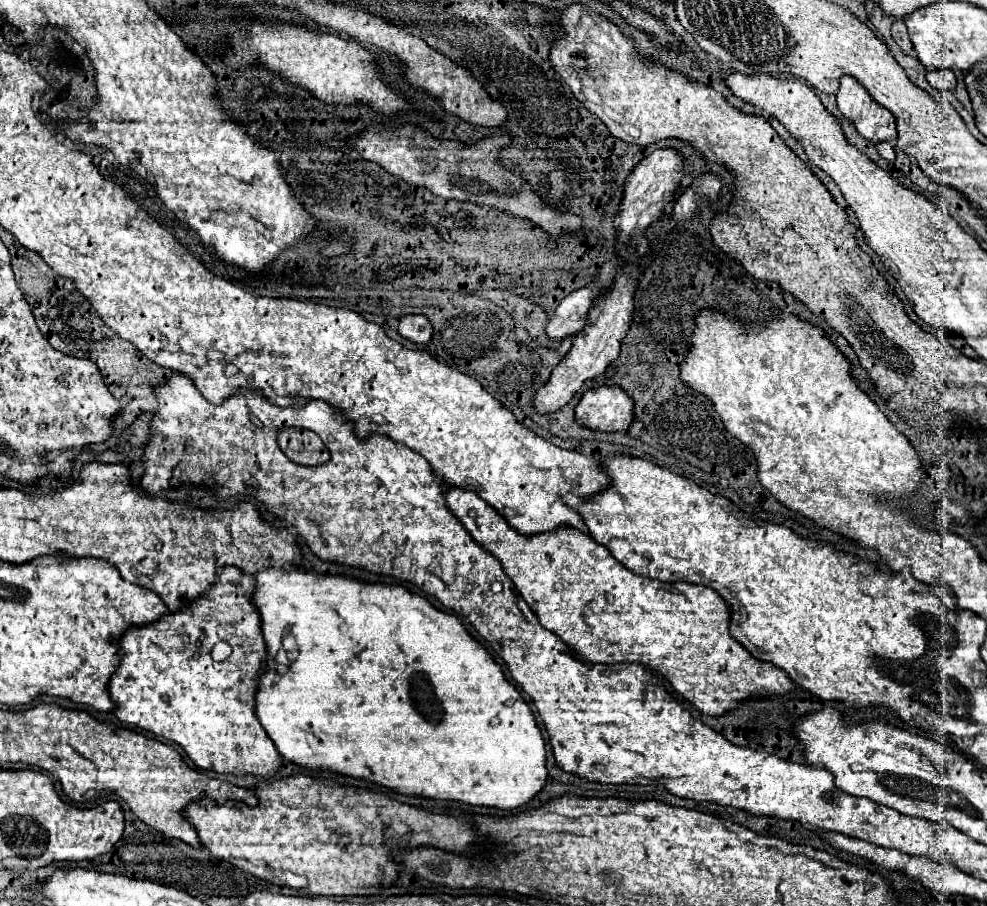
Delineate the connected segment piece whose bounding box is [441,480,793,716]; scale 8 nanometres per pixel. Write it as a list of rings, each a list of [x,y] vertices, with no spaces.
[[[441,480],[447,508],[459,518],[471,538],[497,560],[501,560],[503,572],[513,580],[515,588],[539,616],[543,628],[557,634],[573,650],[577,650],[589,662],[621,664],[633,662],[649,670],[663,674],[673,690],[683,696],[685,702],[695,706],[701,714],[721,716],[727,710],[737,708],[737,702],[755,694],[785,694],[793,688],[791,678],[773,664],[753,658],[737,640],[729,634],[729,606],[709,586],[695,586],[687,582],[661,582],[645,576],[637,576],[617,562],[611,552],[597,544],[589,534],[571,526],[559,526],[551,532],[523,536],[515,532],[485,500],[473,490],[455,488]]]

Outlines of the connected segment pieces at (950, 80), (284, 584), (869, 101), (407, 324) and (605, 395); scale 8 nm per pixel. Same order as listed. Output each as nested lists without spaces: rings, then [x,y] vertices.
[[[931,70],[927,72],[927,80],[931,86],[939,90],[955,90],[957,86],[957,78],[951,70]]]
[[[299,566],[287,568],[265,568],[255,574],[255,592],[251,596],[253,606],[261,616],[263,638],[267,646],[267,656],[275,656],[279,650],[285,650],[289,666],[277,668],[275,662],[269,662],[265,656],[263,670],[259,674],[259,686],[255,696],[257,718],[263,724],[269,738],[275,742],[275,748],[283,758],[311,768],[311,770],[333,770],[339,774],[365,778],[377,782],[395,792],[409,796],[425,796],[437,800],[457,800],[471,806],[495,806],[495,808],[517,808],[529,802],[547,782],[545,768],[545,742],[537,728],[535,716],[517,688],[505,678],[503,668],[491,658],[491,654],[463,628],[457,616],[437,610],[429,600],[419,594],[409,592],[401,584],[379,584],[379,582],[361,582],[351,576],[331,576],[317,574]]]
[[[843,76],[839,84],[837,108],[855,126],[855,130],[873,144],[883,140],[895,142],[897,128],[893,114],[879,106],[851,76]]]
[[[407,314],[399,320],[399,334],[411,342],[427,344],[431,338],[431,322],[423,314]]]
[[[615,386],[591,388],[575,408],[577,422],[603,432],[627,430],[633,420],[631,396]]]

